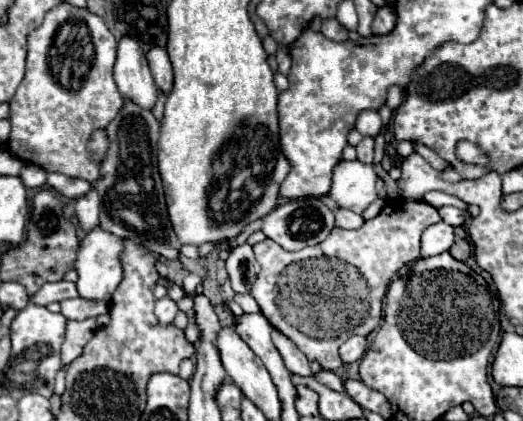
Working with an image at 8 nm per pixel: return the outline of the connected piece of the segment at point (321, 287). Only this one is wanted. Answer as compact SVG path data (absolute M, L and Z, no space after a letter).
M392 198L386 200L386 206L374 220L364 222L358 230L334 228L324 242L298 252L282 250L282 246L266 238L252 248L260 264L260 272L254 286L250 288L250 296L258 302L260 312L268 318L268 322L284 336L288 336L308 356L310 362L318 360L324 370L338 370L342 366L342 360L338 356L338 348L342 346L342 342L346 342L346 338L354 334L368 336L378 326L382 300L392 276L402 266L420 258L422 232L430 224L436 224L440 220L442 218L438 210L422 200L416 202Z

